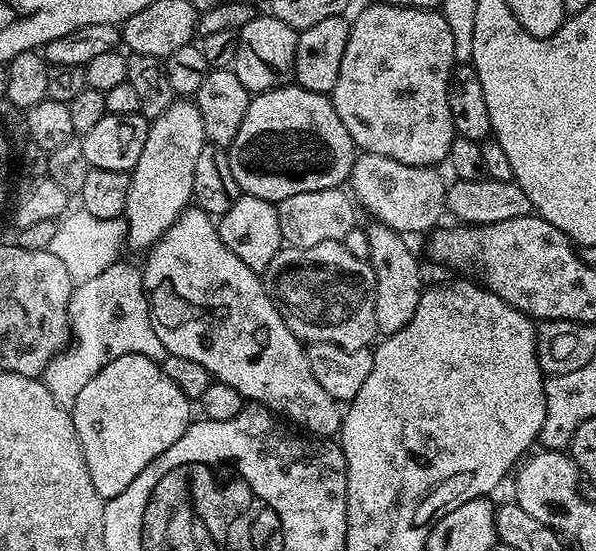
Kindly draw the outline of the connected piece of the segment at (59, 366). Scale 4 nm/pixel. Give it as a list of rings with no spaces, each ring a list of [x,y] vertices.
[[[114,262],[112,267],[95,278],[77,284],[70,297],[71,345],[49,361],[42,376],[52,397],[65,409],[73,410],[81,388],[112,360],[122,355],[142,354],[161,364],[169,356],[151,319],[141,270],[136,265],[134,267],[124,262]]]

